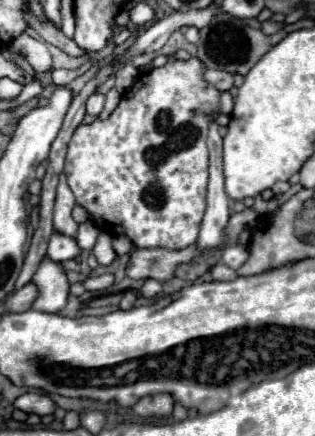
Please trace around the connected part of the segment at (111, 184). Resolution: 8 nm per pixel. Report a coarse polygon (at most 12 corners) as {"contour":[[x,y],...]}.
{"contour":[[198,58],[78,126],[64,174],[136,248],[196,242],[220,90]]}

